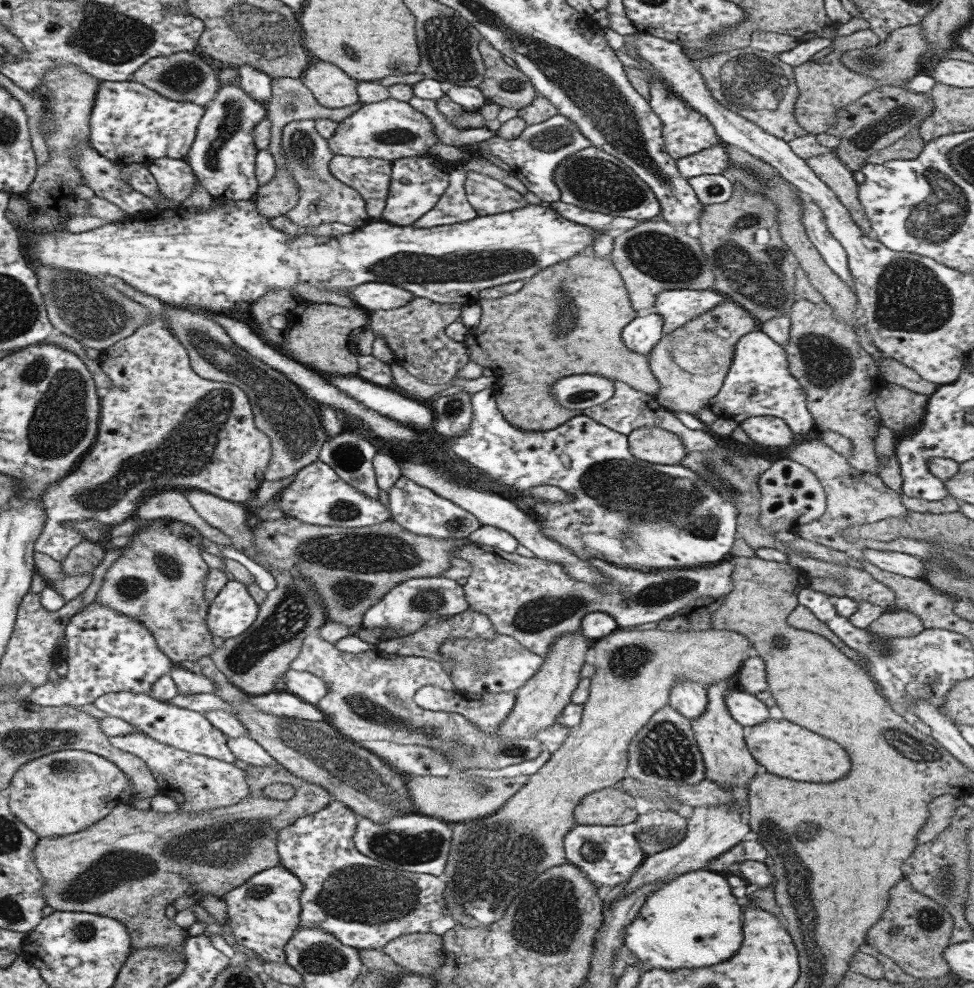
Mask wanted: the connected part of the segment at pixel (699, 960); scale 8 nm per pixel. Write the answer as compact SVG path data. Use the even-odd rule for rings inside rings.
M696 870L666 883L657 892L652 892L641 906L637 917L625 930L625 946L642 961L654 968L674 969L704 968L731 959L742 948L744 940L742 901L731 891L725 875L708 870Z

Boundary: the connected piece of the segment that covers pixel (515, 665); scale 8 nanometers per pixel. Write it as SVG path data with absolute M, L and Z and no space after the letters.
M500 634L494 640L448 638L441 653L453 662L453 668L447 672L456 690L476 695L516 691L540 670L544 659L515 638Z

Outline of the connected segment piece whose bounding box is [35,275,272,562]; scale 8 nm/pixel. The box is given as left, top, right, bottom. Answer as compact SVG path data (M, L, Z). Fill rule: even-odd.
M104 275L103 281L105 285L111 286L111 288L118 289L122 294L125 294L128 298L143 304L148 310L148 321L138 328L138 331L134 332L132 336L122 338L119 342L108 348L108 350L102 352L99 357L99 366L110 378L110 389L101 393L101 405L99 412L99 423L97 430L96 441L88 452L79 460L75 469L67 476L62 477L60 480L51 484L48 488L45 488L42 496L39 496L39 505L43 506L46 515L46 524L42 529L40 536L35 540L35 552L44 553L54 558L56 562L60 562L66 558L66 555L80 542L83 541L83 536L75 531L72 527L67 525L67 522L78 522L79 520L97 520L101 523L109 525L123 523L124 521L134 518L136 514L136 508L143 501L144 490L166 490L164 488L171 488L174 490L174 486L184 486L188 489L198 489L204 492L219 496L224 500L230 502L246 502L250 498L256 496L260 484L264 481L264 471L270 464L270 458L272 458L272 447L269 436L266 436L264 432L258 430L255 425L253 417L253 408L249 402L248 396L237 386L222 384L220 382L214 382L201 378L193 371L190 365L190 358L186 348L182 346L178 338L170 331L169 324L162 319L161 312L163 311L163 302L155 299L153 296L147 295L145 292L140 292L135 288L132 288L129 284L123 282L122 279L115 278L115 276Z

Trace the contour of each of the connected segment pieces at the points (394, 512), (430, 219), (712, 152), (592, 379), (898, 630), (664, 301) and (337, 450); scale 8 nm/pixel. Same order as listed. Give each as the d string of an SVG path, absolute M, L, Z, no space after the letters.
M404 475L394 481L387 494L391 520L415 535L434 539L465 539L481 527L480 521L473 514L446 497L438 496L433 490L406 479Z
M456 163L449 173L449 185L440 200L426 215L414 221L414 228L432 228L472 220L477 212L468 202L466 191L467 169Z
M720 142L712 148L676 160L680 174L687 179L706 174L723 174L731 165L725 145Z
M573 374L559 379L550 394L564 407L581 410L602 404L614 396L614 382L593 374Z
M897 609L882 613L867 626L867 630L877 636L887 636L890 639L898 636L910 637L925 629L922 621L914 611Z
M666 289L657 294L654 308L664 320L663 334L670 334L724 301L730 298L712 289Z
M345 428L337 436L327 437L319 460L334 469L344 482L378 500L379 486L374 470L374 456L377 453L369 441L356 436L352 429Z

